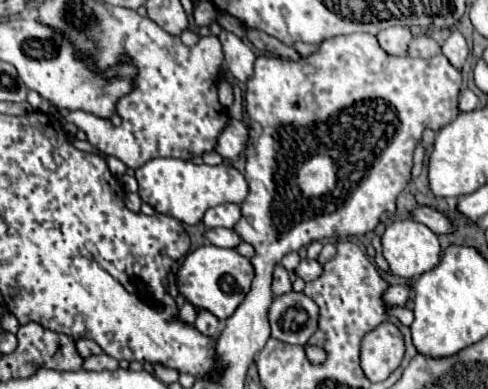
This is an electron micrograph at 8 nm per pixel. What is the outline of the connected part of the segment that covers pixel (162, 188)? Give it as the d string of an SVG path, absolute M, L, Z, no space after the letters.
M160 157L138 167L136 181L138 181L138 195L144 203L152 205L158 213L170 215L186 225L198 225L206 209L210 207L216 207L220 203L240 205L248 195L248 183L244 175L230 163L196 165L186 159Z

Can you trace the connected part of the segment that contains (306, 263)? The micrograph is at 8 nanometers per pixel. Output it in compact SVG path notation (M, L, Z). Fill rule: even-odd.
M302 259L300 265L296 267L296 275L302 277L304 281L312 281L312 279L318 279L322 275L322 265L316 261L316 259Z

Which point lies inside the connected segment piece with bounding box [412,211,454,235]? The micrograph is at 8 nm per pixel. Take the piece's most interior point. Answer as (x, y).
(436, 221)

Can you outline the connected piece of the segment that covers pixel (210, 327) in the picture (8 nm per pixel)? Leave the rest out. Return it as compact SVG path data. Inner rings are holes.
M200 311L194 325L198 331L202 331L204 335L210 335L210 337L214 337L218 331L218 319L210 311Z

